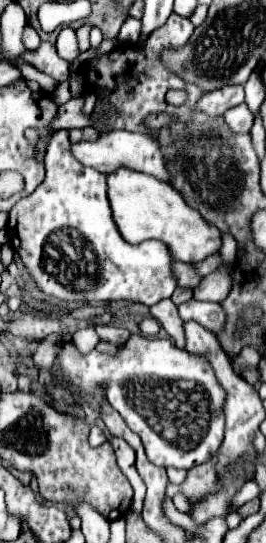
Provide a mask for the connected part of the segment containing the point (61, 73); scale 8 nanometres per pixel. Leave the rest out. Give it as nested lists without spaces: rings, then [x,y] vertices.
[[[41,41],[41,45],[35,51],[25,51],[17,59],[25,59],[39,71],[51,75],[53,79],[65,81],[69,77],[69,63],[57,55],[55,45],[51,45],[51,43]]]

